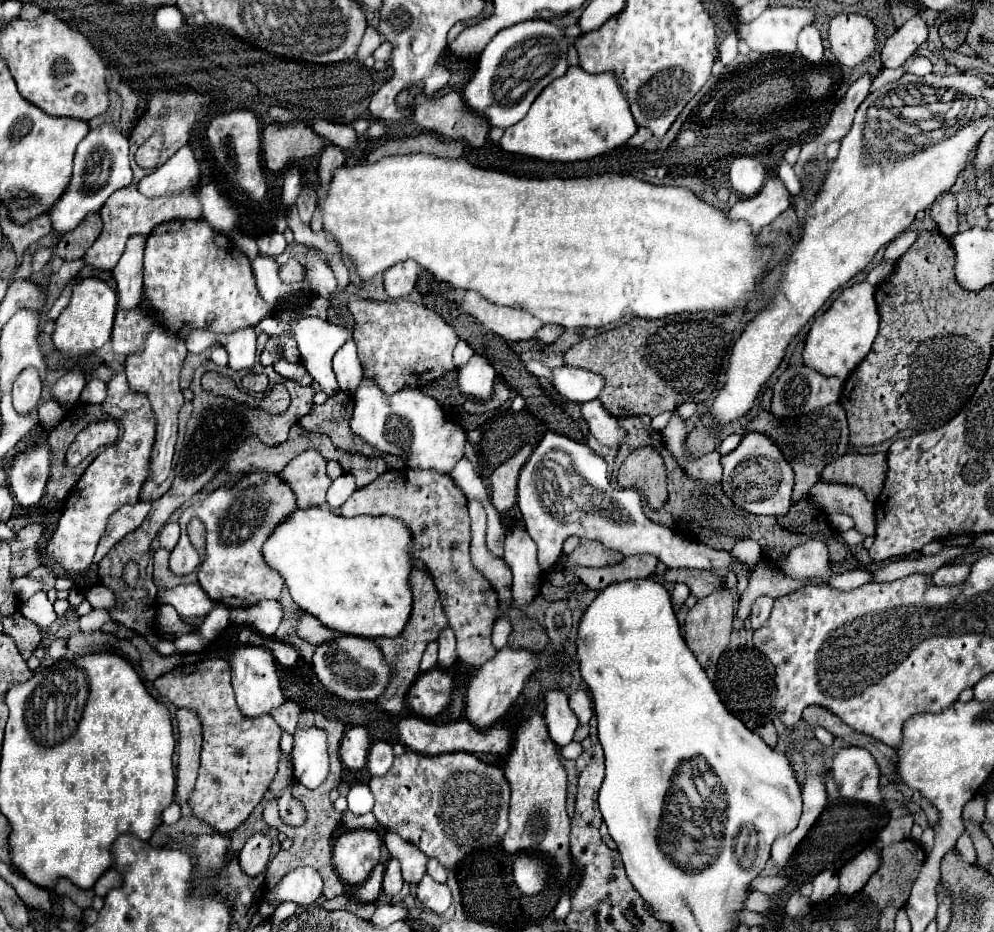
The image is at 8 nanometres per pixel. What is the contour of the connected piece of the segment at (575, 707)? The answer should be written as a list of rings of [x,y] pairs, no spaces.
[[[582,689],[574,691],[570,695],[570,709],[576,713],[580,725],[586,725],[590,721],[590,717],[592,717],[592,701],[590,701],[588,693],[582,691]]]

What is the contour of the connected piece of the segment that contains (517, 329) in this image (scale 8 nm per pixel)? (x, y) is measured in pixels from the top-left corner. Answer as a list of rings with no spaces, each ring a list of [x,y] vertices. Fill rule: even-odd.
[[[466,291],[462,309],[470,315],[474,315],[486,329],[494,331],[496,335],[504,337],[506,341],[522,341],[532,339],[538,329],[542,327],[542,321],[534,315],[526,313],[518,307],[498,307],[478,295],[476,291]]]

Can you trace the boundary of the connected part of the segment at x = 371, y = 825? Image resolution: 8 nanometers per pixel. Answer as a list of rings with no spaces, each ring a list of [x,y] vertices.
[[[344,811],[344,817],[342,817],[342,823],[348,827],[348,829],[378,829],[378,823],[376,823],[376,817],[374,813],[366,813],[366,815],[352,815],[350,811]]]

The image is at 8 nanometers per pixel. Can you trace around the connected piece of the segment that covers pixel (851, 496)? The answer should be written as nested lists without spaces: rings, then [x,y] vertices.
[[[820,479],[812,485],[810,499],[814,501],[814,505],[818,503],[818,507],[822,507],[828,515],[834,515],[834,513],[850,515],[860,533],[874,535],[874,531],[876,531],[874,503],[868,501],[868,497],[862,493],[862,489],[858,489],[854,485],[826,483]]]

